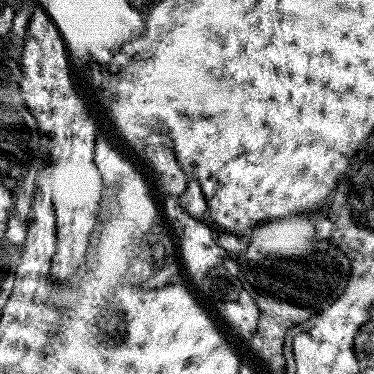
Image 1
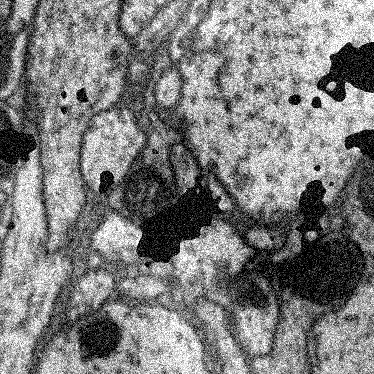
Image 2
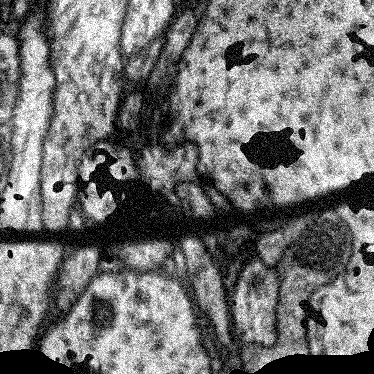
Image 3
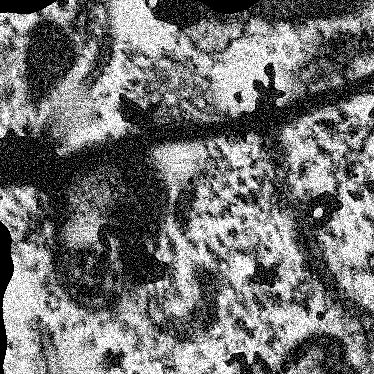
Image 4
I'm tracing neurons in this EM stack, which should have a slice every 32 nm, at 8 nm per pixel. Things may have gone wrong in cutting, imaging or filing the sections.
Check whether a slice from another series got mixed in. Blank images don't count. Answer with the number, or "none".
4

